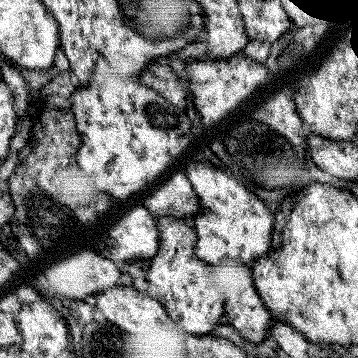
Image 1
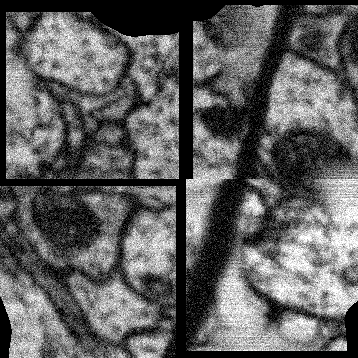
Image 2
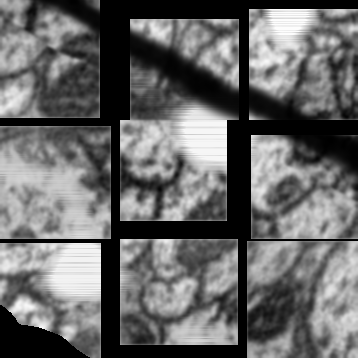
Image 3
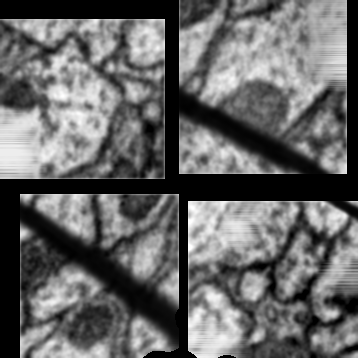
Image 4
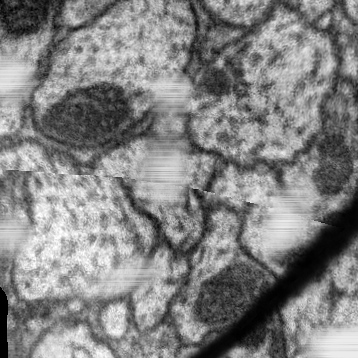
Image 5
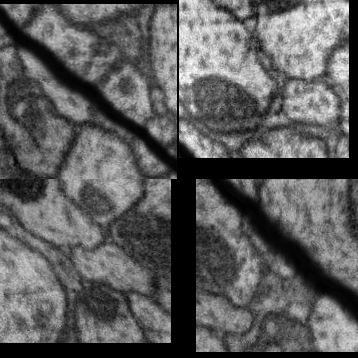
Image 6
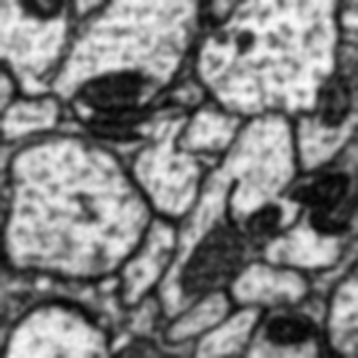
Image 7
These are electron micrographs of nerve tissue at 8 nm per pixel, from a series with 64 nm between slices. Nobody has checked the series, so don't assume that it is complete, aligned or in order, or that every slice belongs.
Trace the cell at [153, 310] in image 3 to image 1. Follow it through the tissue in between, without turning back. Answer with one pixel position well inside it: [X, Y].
[205, 357]

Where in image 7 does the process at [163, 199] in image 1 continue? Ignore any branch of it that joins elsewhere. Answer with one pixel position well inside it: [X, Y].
[210, 130]

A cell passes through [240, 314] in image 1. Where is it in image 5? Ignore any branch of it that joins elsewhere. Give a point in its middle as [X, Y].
[167, 271]

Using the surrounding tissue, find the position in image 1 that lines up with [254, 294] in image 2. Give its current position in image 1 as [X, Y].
[252, 296]

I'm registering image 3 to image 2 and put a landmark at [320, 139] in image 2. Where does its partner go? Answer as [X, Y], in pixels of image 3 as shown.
[85, 69]

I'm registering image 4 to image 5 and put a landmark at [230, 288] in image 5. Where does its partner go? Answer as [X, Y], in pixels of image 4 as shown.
[38, 249]

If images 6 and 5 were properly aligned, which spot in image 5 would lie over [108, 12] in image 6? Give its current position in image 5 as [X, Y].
[241, 10]

